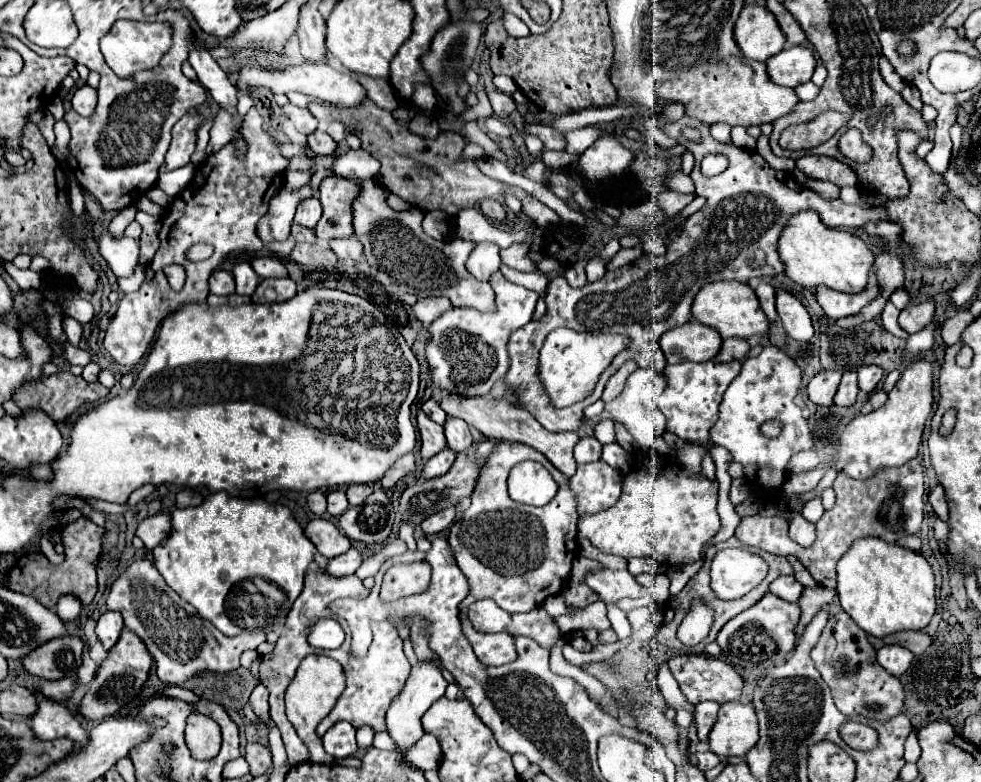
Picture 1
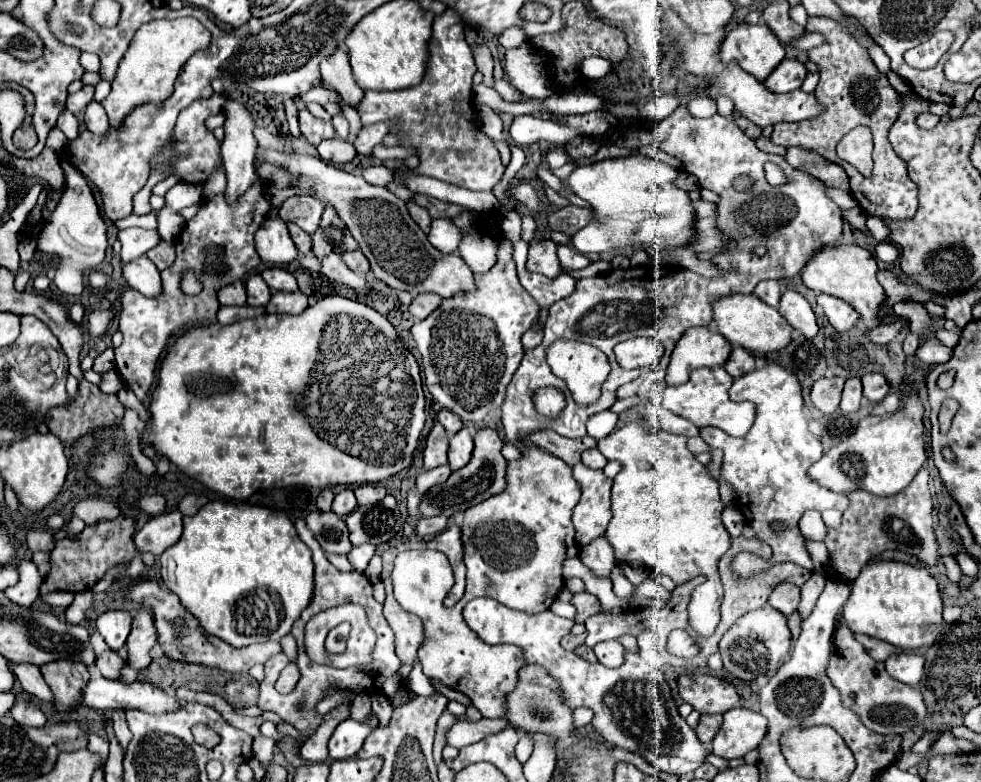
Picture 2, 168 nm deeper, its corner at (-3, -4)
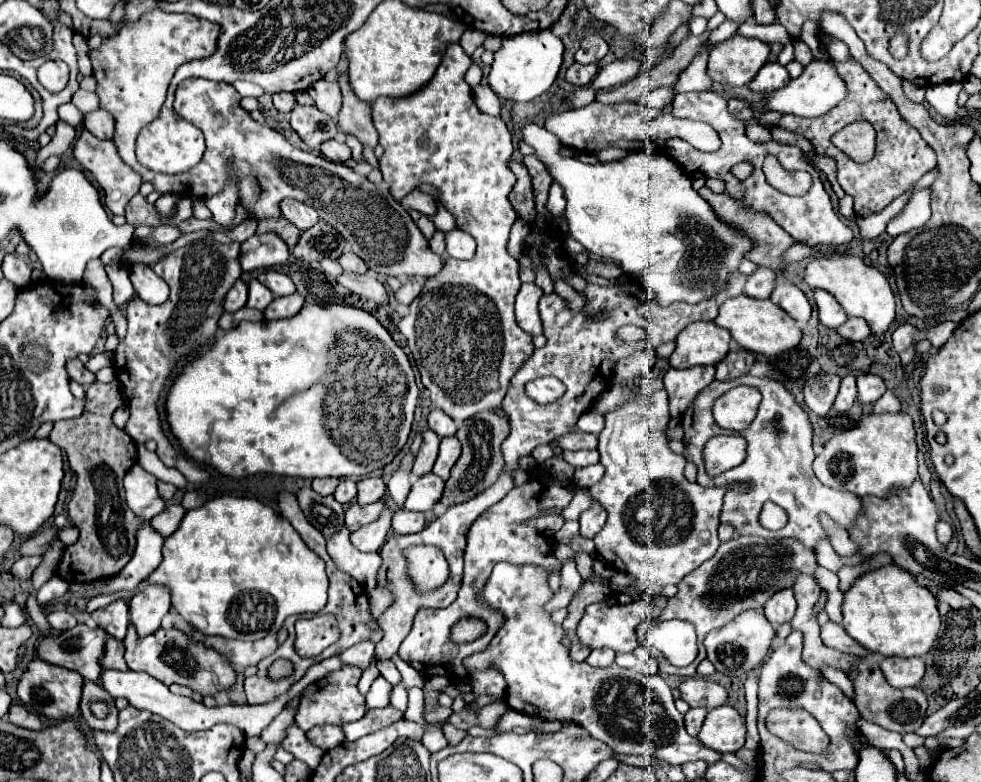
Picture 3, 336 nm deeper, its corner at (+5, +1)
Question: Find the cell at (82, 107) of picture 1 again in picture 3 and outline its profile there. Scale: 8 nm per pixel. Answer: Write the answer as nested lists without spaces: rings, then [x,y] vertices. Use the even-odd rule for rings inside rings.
[[[93,110],[85,114],[83,126],[87,132],[101,140],[111,140],[113,138],[113,118],[107,114],[107,110]]]

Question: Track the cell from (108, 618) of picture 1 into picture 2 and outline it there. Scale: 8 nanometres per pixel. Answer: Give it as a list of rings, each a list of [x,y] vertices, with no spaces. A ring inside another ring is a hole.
[[[105,611],[103,615],[99,615],[97,629],[113,651],[125,647],[125,641],[131,631],[131,621],[133,617],[129,611]]]

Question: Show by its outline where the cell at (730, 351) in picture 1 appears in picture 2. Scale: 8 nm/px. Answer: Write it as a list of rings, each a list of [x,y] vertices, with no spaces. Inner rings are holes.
[[[733,347],[727,363],[725,363],[725,371],[731,375],[731,377],[741,377],[749,371],[755,369],[755,357],[743,349],[743,347]]]

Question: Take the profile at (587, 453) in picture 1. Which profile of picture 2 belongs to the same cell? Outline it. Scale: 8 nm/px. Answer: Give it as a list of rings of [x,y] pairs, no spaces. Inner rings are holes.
[[[587,449],[583,453],[583,463],[591,469],[603,469],[607,465],[607,459],[597,449]]]

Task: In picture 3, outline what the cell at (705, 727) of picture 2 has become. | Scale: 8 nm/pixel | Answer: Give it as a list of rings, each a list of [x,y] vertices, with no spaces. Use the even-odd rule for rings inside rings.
[[[691,708],[687,714],[685,714],[685,728],[691,736],[697,736],[701,726],[703,726],[703,720],[707,716],[707,710],[705,708]]]

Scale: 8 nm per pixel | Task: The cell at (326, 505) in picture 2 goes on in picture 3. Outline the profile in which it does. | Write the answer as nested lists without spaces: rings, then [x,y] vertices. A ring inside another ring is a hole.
[[[317,478],[313,480],[313,490],[319,492],[321,496],[329,496],[335,492],[335,486],[339,484],[339,478]]]

